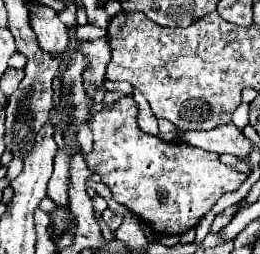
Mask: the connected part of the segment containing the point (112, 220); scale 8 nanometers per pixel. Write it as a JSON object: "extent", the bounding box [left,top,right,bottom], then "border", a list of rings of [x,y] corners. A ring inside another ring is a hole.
{"extent":[102,208,123,236],"border":[[[107,208],[103,212],[102,218],[111,229],[112,234],[115,236],[116,229],[118,229],[120,226],[123,216],[120,214],[115,214],[109,208]]]}

